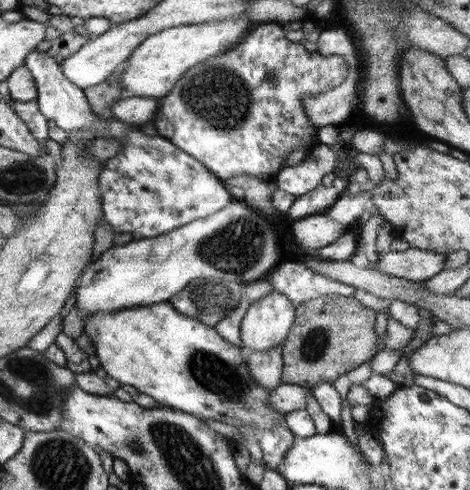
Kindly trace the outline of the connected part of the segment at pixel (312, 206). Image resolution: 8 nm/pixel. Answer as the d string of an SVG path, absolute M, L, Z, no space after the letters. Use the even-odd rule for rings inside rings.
M323 185L318 186L311 192L297 197L287 210L288 218L296 221L308 215L326 212L337 202L340 195L338 190L332 186L330 188Z

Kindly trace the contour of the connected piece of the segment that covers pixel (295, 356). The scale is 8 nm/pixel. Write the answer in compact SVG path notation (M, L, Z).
M327 294L319 296L296 305L296 318L292 330L289 332L281 349L283 350L283 373L281 382L302 386L302 388L314 389L318 383L334 384L342 374L348 374L350 370L364 364L376 353L376 341L378 336L374 331L377 312L360 303L354 296L340 296Z

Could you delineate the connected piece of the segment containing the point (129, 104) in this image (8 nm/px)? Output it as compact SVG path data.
M125 95L111 104L115 118L124 123L141 125L159 117L159 99Z

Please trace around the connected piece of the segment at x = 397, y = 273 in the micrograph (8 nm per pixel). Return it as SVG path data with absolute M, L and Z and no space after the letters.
M409 247L403 251L377 253L377 269L388 276L422 283L444 267L446 255Z

